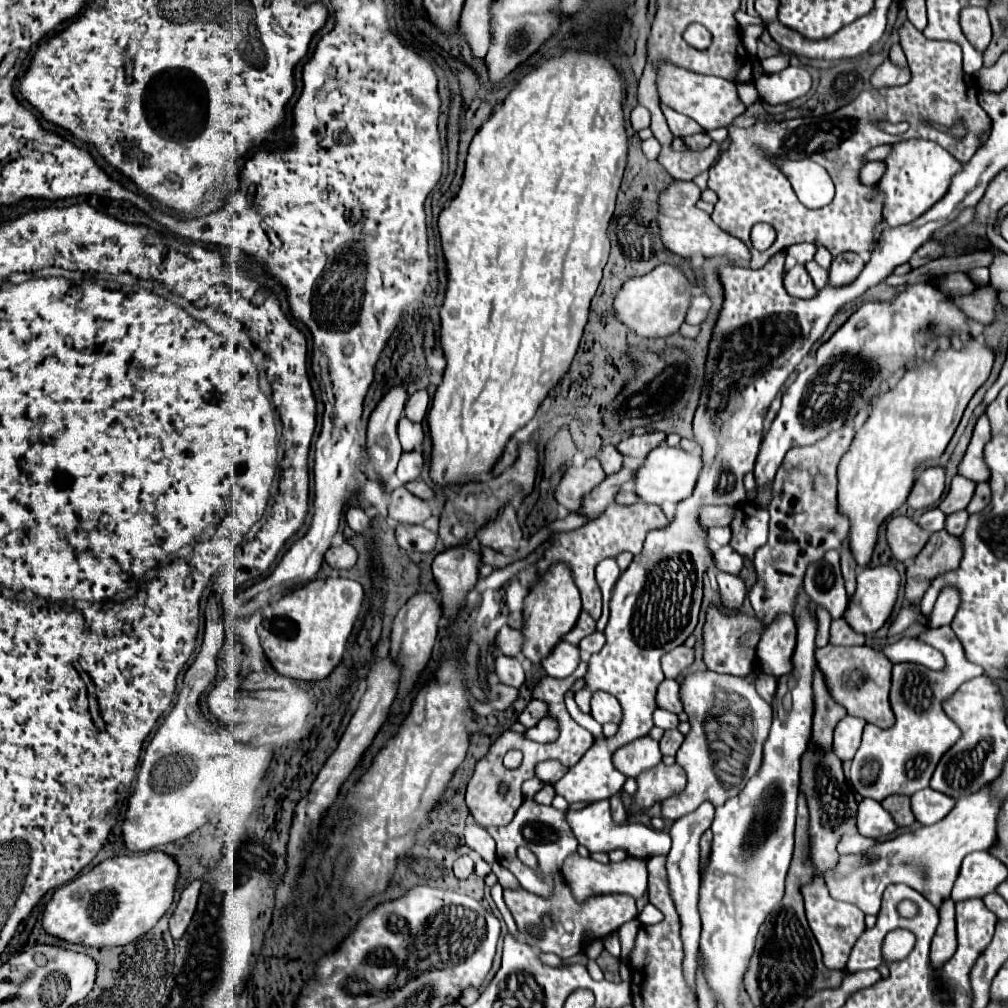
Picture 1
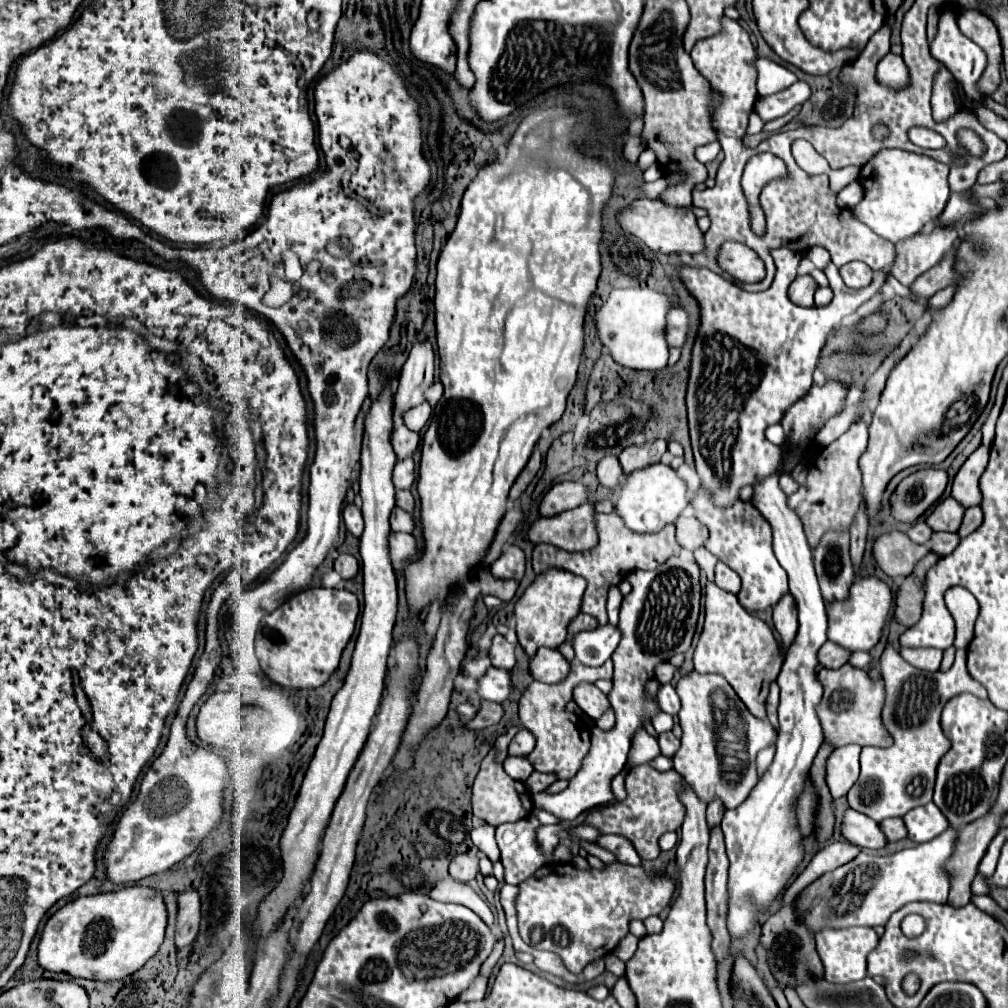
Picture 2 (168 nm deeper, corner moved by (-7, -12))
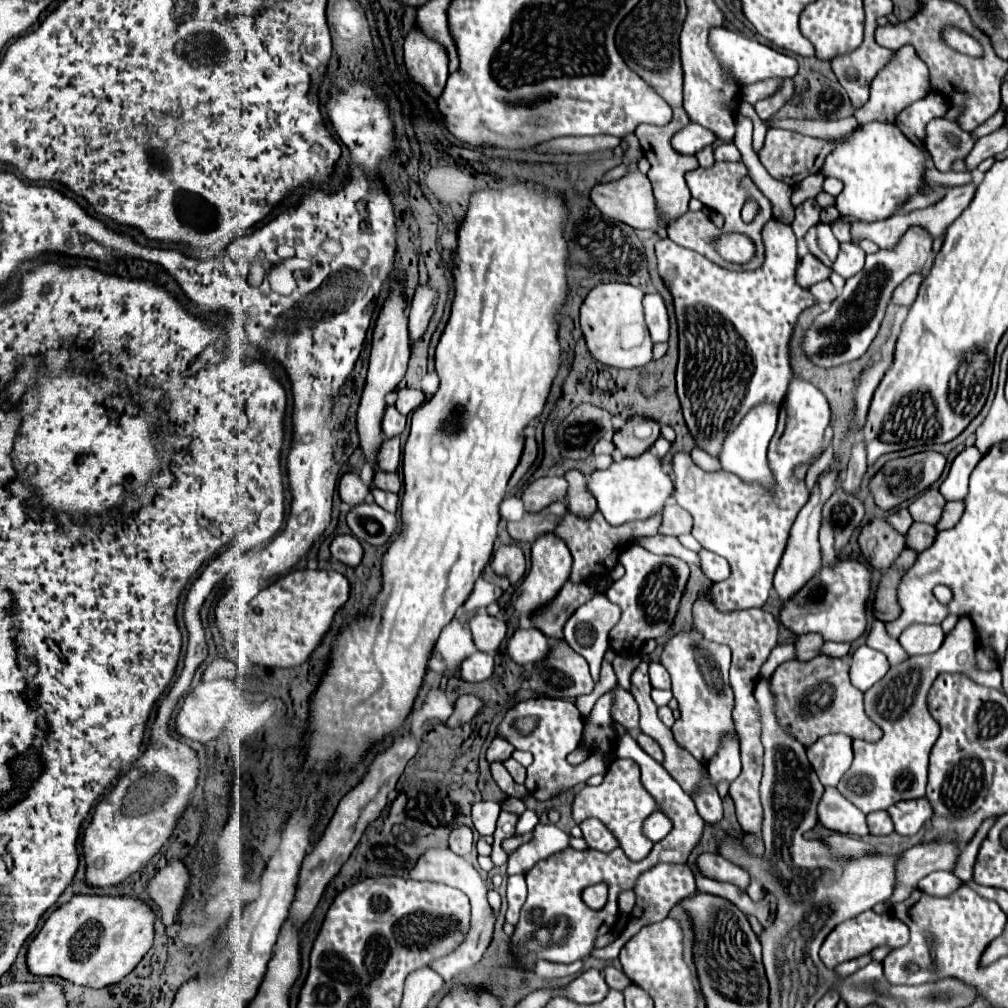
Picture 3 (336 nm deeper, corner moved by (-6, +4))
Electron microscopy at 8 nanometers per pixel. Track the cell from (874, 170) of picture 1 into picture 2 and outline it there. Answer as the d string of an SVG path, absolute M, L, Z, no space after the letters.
M852 182L844 190L838 192L838 206L854 208L860 202L860 196L864 196L864 188L860 188L860 182Z

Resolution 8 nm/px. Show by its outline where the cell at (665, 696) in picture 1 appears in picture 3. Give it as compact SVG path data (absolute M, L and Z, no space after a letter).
M649 662L649 678L651 678L653 688L659 688L659 690L671 690L669 674L667 674L667 670L661 666L661 662Z

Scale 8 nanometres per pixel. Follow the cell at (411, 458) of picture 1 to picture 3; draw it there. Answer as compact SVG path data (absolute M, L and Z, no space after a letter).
M399 436L387 438L381 448L379 448L379 456L377 456L377 466L383 472L395 472L401 464L401 444L399 444Z

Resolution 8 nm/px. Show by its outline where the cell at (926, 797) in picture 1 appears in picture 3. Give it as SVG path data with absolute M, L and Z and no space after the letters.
M919 798L919 800L907 800L907 802L899 802L893 804L887 814L893 820L895 832L901 836L913 836L919 832L919 828L931 820L933 810L927 802L927 798Z

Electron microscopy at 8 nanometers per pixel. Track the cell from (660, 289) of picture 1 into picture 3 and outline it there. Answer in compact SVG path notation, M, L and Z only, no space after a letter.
M607 282L595 286L581 304L581 332L593 360L611 368L639 368L651 360L653 342L643 320L643 292L631 284Z

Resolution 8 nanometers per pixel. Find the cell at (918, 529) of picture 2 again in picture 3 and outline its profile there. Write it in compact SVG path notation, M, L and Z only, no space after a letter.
M903 508L903 510L897 510L897 512L893 512L891 516L887 516L887 522L899 532L899 534L905 534L907 530L909 530L909 526L913 524L913 520L911 520L911 514Z

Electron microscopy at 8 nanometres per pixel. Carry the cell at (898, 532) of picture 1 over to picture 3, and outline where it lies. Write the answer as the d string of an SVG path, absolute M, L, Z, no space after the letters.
M875 518L861 528L859 548L871 568L887 570L905 548L905 536L895 532L883 518Z

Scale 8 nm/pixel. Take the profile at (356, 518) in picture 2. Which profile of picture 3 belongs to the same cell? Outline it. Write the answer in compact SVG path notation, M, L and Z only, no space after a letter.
M355 472L343 474L343 478L339 480L339 496L345 502L345 506L357 506L365 502L369 496L369 490L371 486L365 484Z

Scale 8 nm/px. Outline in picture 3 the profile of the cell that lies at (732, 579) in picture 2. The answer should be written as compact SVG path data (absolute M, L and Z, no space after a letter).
M699 550L699 568L703 572L703 576L711 582L721 582L729 576L729 564L727 560L723 560L721 556L715 556L707 550Z

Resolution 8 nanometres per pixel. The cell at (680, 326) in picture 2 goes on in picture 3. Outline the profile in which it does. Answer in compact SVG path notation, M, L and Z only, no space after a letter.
M647 294L643 298L643 314L645 314L645 324L649 328L653 344L667 342L669 318L667 318L667 308L663 304L663 298L659 294Z

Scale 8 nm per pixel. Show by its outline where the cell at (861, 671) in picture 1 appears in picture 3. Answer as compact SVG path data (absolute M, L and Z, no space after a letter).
M817 656L809 662L783 662L771 676L771 694L775 696L775 716L783 728L787 726L795 740L809 748L817 738L827 734L845 734L851 740L877 742L883 732L863 710L863 692L849 680L849 664L841 658Z

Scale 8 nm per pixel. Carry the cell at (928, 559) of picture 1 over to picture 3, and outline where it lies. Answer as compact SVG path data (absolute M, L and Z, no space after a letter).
M905 548L899 558L893 562L893 566L883 574L875 600L873 600L873 616L881 622L891 622L899 616L899 604L897 604L897 584L901 582L903 574L913 566L917 558L915 550Z

